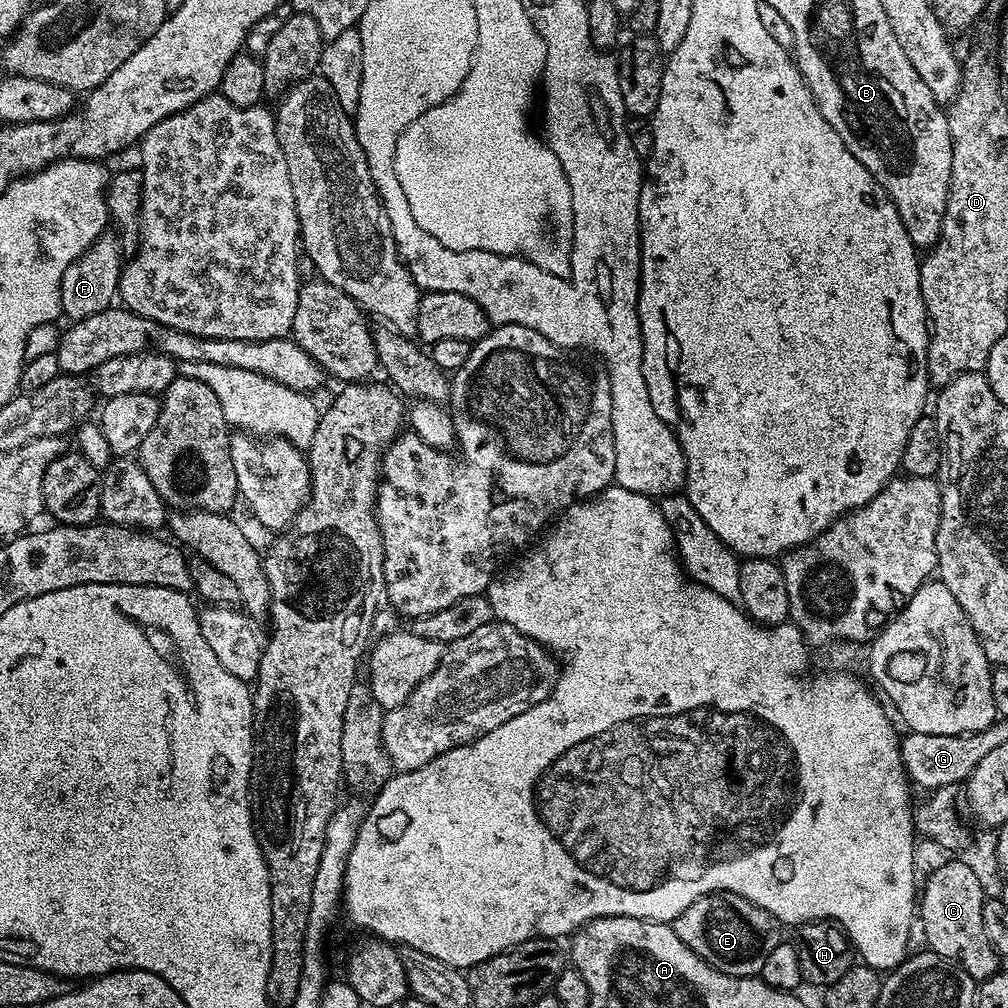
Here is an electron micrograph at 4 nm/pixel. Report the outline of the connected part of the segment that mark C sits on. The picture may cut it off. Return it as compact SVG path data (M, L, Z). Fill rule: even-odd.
M948 858L941 868L934 869L928 881L925 884L923 881L918 896L918 928L924 931L924 940L928 943L925 945L966 970L977 982L991 978L1002 964L982 926L985 899L984 888L974 870L961 858Z

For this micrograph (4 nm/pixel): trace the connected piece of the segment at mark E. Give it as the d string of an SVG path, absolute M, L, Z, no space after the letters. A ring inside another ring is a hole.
M711 892L709 896L698 898L698 902L686 906L686 910L682 910L682 914L678 914L678 918L671 921L670 926L678 934L678 938L682 938L682 942L686 942L690 950L694 950L696 956L702 957L713 968L725 972L727 976L759 977L762 965L766 962L766 954L782 942L780 921L774 919L766 910L762 910L762 906L754 906L754 902L733 892Z

